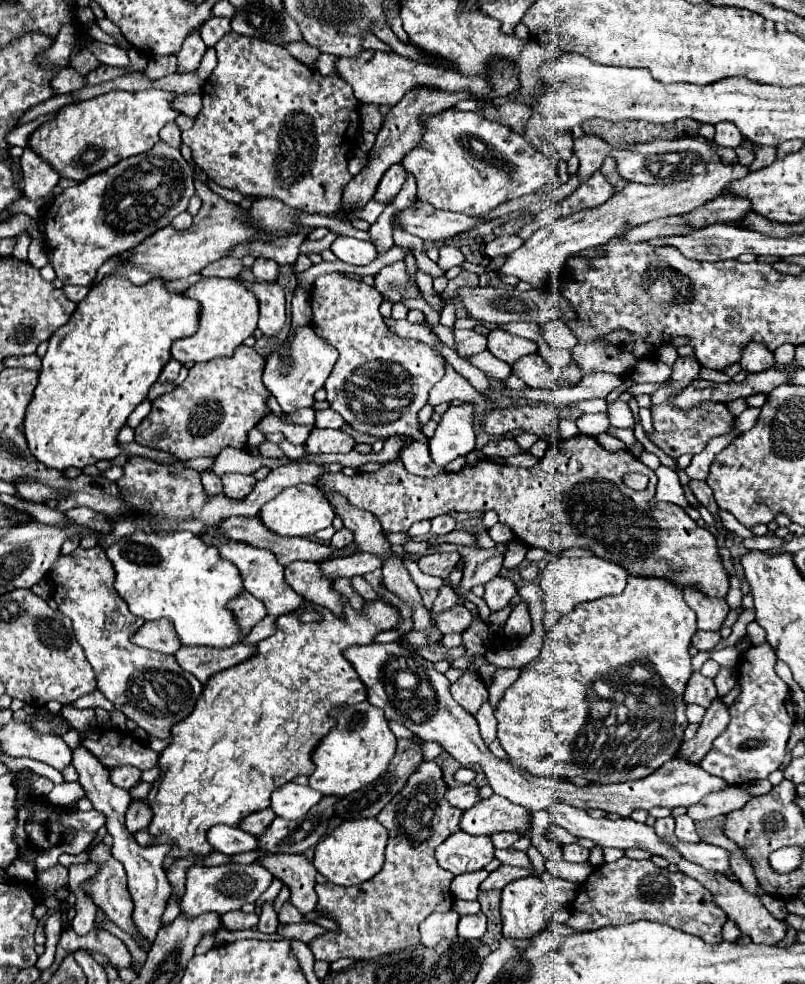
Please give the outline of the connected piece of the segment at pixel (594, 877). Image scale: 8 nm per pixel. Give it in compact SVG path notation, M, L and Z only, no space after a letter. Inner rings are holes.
M628 857L598 865L580 885L570 909L572 917L566 925L576 931L596 931L598 927L618 927L646 919L686 931L706 943L722 943L722 925L726 923L726 913L714 907L714 899L710 899L710 891L702 883L680 871L670 873L668 869L660 869L652 861L634 861Z

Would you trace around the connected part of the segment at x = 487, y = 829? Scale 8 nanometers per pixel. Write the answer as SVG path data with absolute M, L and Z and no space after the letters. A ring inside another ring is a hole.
M492 795L466 809L460 819L460 831L470 835L490 835L496 831L524 831L530 821L530 811L518 807L500 795Z

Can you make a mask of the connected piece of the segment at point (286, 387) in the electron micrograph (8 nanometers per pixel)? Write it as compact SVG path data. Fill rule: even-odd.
M302 325L294 329L294 333L282 339L272 353L266 357L266 367L262 373L262 383L276 397L278 405L286 413L294 413L302 407L314 405L314 393L328 379L334 363L338 359L336 347L326 343L310 325Z

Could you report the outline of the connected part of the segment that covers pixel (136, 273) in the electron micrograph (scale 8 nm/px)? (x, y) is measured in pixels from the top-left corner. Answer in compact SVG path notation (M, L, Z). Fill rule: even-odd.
M194 179L196 183L196 195L204 201L198 215L194 217L192 225L184 231L178 231L174 227L166 227L150 237L146 237L138 247L130 249L130 257L126 263L116 267L118 275L124 275L134 285L146 285L152 279L162 281L174 281L180 277L188 277L194 273L200 273L206 265L218 261L220 257L226 257L228 251L242 243L242 241L254 241L254 235L258 231L246 227L242 223L242 215L234 203L228 203L220 195L212 193L208 185L200 179Z

